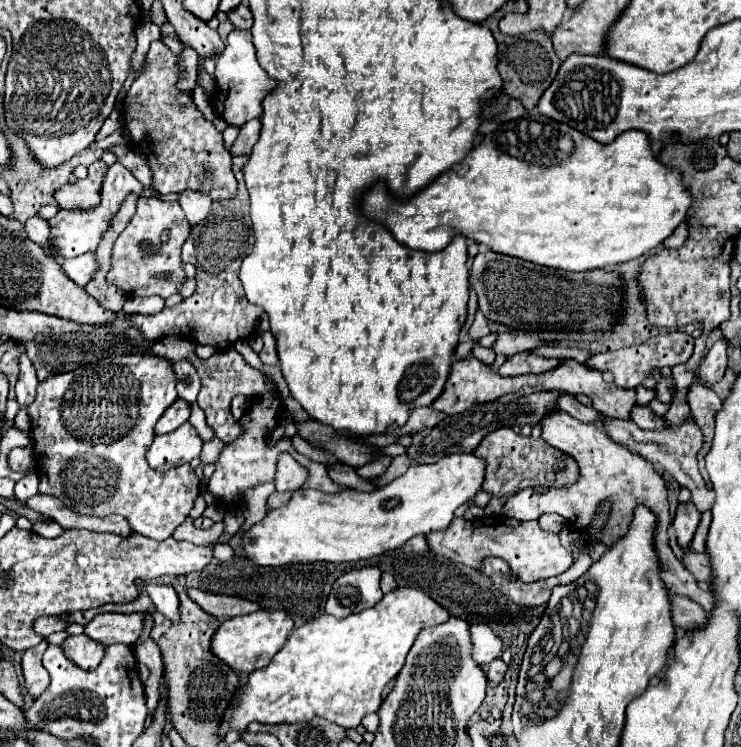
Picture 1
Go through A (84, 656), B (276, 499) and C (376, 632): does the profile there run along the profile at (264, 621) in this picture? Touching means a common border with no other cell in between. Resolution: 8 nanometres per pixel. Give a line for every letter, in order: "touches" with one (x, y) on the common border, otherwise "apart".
A: apart
B: apart
C: touches (274, 654)

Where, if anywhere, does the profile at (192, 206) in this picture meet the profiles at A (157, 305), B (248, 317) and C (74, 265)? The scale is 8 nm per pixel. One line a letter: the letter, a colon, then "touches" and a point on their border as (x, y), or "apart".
A: apart
B: touches (206, 216)
C: apart

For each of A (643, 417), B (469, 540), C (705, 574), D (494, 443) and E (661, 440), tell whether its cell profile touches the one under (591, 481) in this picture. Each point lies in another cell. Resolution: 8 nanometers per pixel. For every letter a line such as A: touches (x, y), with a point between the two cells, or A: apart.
A: apart
B: touches (517, 519)
C: touches (689, 572)
D: touches (568, 455)
E: touches (625, 447)

